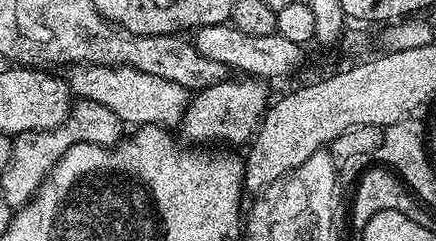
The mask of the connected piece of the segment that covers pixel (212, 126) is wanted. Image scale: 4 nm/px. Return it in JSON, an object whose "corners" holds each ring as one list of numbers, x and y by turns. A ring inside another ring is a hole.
{"corners":[[231,76,227,81,219,84,211,84,211,88,196,91,190,97,189,106,186,108,186,114,183,116,179,132,182,139,190,138,193,144,209,144,205,142,230,142,237,146,248,143,256,134,258,126,261,125,261,119,265,116,265,111,270,105,271,97,265,91,266,83,252,76]]}

